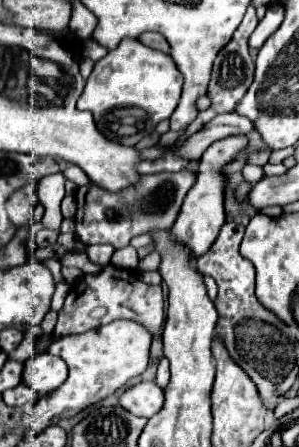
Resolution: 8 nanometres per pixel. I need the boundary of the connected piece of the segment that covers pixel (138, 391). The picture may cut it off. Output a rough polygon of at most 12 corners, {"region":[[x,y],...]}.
{"region":[[154,381],[130,387],[120,405],[140,417],[156,415],[164,389]]}

